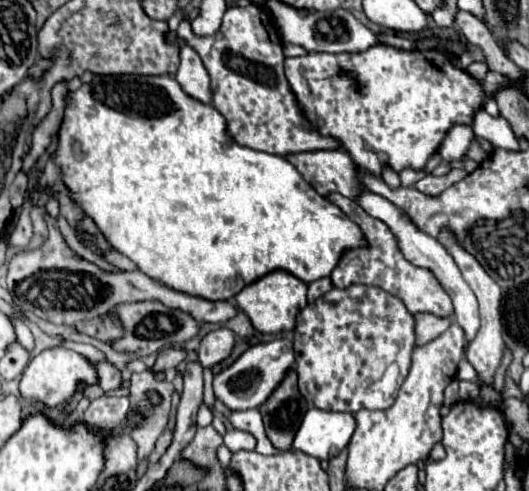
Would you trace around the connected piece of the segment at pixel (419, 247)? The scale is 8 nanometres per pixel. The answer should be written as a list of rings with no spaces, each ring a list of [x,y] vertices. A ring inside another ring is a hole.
[[[362,192],[360,198],[358,198],[358,204],[374,218],[386,222],[390,226],[390,230],[396,234],[398,238],[398,244],[400,244],[400,250],[404,254],[404,258],[408,262],[412,262],[414,266],[422,266],[422,268],[428,268],[434,272],[434,276],[438,278],[438,282],[444,286],[444,290],[448,292],[448,296],[452,298],[454,302],[454,320],[462,326],[464,330],[464,336],[466,336],[466,346],[464,346],[464,352],[468,348],[468,344],[474,340],[474,336],[478,334],[478,328],[480,328],[480,314],[478,314],[478,300],[474,296],[474,292],[470,290],[470,286],[466,284],[466,280],[462,278],[458,266],[454,266],[454,260],[450,258],[450,254],[446,254],[446,250],[442,250],[440,242],[424,232],[420,232],[412,222],[410,218],[406,218],[406,214],[402,214],[402,210],[398,210],[392,202],[388,202],[386,198],[378,196],[378,194],[372,194],[372,192]]]

